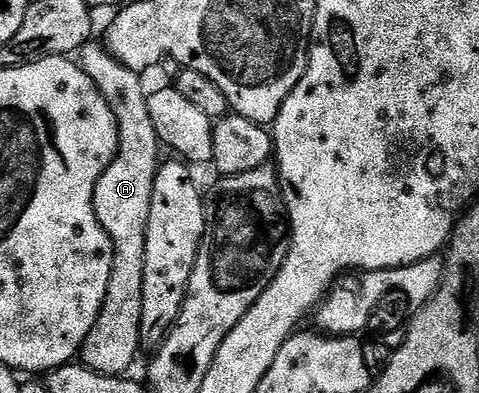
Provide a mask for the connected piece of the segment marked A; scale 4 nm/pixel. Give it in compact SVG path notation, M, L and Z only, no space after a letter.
M87 43L80 50L80 64L88 79L96 83L100 95L112 107L118 124L118 154L114 162L100 175L94 192L96 219L112 239L114 258L112 275L108 275L108 291L88 339L84 339L80 354L81 364L109 377L123 376L126 368L138 357L140 315L144 307L144 247L148 231L148 211L152 187L160 164L160 142L148 115L147 90L142 90L143 78L122 65L108 52L105 44Z

